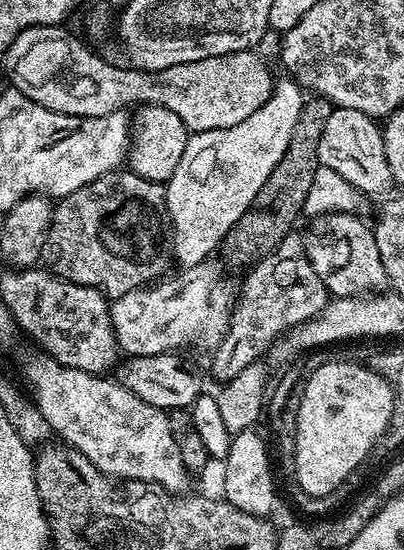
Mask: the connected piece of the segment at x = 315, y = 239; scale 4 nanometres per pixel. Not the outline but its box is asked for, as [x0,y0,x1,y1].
[305,212,388,297]

